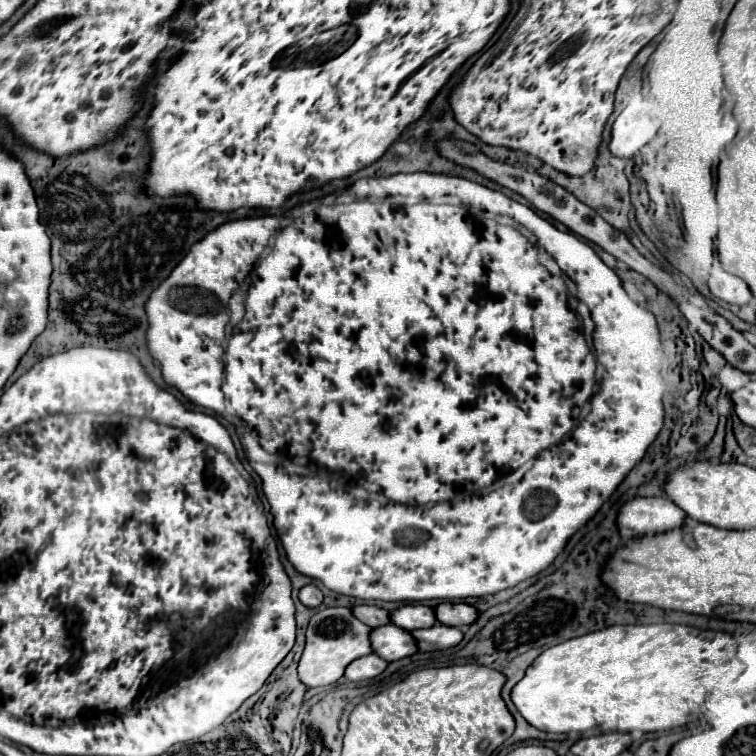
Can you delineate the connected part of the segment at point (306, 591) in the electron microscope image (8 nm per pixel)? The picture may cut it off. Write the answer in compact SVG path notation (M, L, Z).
M310 583L310 585L304 585L300 589L300 601L306 605L306 607L318 607L322 603L322 591Z

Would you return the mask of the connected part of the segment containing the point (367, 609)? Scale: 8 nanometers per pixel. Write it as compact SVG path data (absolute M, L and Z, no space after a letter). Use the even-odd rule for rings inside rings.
M354 605L352 607L352 615L356 615L356 619L364 621L364 625L368 625L372 629L390 623L388 611L376 607L376 605Z

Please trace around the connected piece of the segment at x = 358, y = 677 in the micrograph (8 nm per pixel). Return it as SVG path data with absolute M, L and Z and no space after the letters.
M370 653L368 657L360 657L360 659L352 661L352 665L348 665L344 675L348 681L366 681L366 679L378 677L386 669L386 665L388 665L388 661L384 661L376 653Z

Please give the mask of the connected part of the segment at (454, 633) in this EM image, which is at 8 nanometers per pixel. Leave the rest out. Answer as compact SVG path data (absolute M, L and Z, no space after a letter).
M436 623L432 625L432 629L412 631L412 637L416 639L420 651L440 651L458 645L462 641L462 631L456 627Z

